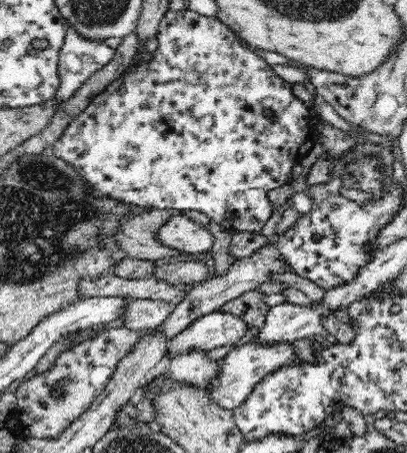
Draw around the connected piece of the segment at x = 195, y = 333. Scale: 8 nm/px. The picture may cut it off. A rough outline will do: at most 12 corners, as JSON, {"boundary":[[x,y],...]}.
{"boundary":[[214,311],[168,340],[169,356],[237,346],[250,328]]}

